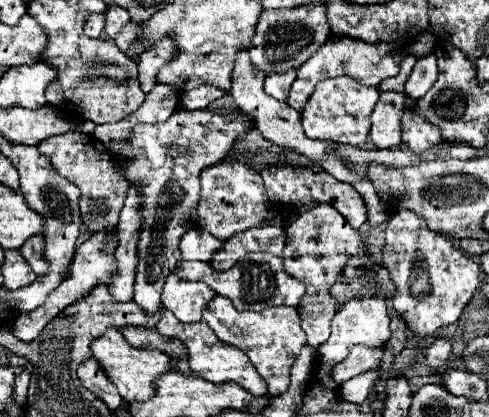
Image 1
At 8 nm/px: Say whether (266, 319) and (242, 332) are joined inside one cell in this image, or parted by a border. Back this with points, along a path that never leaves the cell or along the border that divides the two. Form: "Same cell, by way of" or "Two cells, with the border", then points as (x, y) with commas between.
Same cell, by way of (256, 326)

